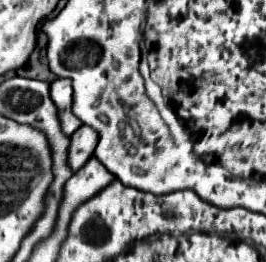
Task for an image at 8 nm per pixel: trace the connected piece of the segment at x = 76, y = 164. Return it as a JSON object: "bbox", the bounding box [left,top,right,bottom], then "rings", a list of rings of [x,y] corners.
{"bbox":[68,125,98,171],"rings":[[[82,125],[72,137],[70,137],[70,147],[68,147],[68,167],[72,171],[78,171],[86,165],[86,161],[92,157],[94,149],[98,145],[98,133],[88,127]]]}

